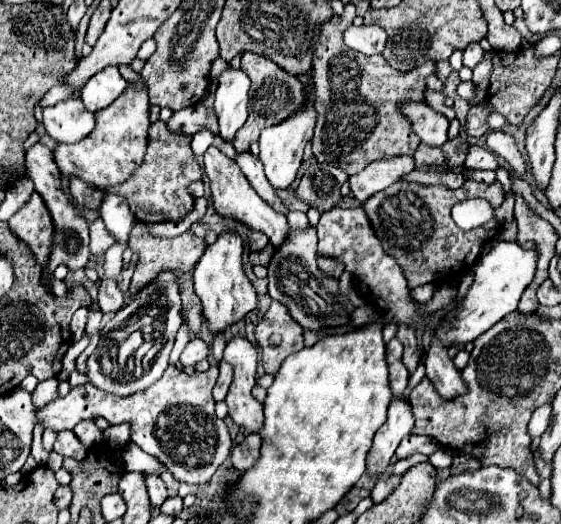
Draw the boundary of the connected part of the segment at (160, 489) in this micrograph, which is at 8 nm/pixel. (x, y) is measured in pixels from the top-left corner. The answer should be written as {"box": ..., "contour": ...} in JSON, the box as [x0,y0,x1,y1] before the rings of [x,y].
{"box":[145,475,167,508],"contour":[[[151,475],[145,481],[151,505],[153,508],[161,508],[161,504],[167,500],[167,488],[163,480],[157,475]]]}

